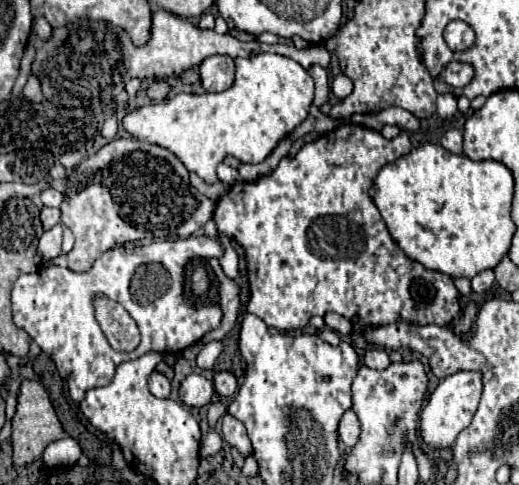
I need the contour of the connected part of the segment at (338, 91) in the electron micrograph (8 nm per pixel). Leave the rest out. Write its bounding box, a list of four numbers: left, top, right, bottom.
[331,75,353,99]

